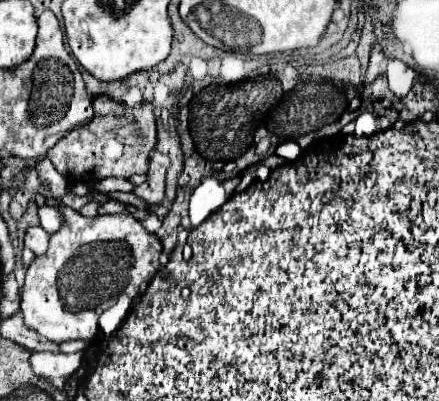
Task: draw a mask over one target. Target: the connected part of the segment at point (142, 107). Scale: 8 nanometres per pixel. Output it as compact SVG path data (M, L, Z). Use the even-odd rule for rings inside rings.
M108 96L94 98L94 118L90 124L68 132L54 148L48 150L48 158L60 174L70 182L90 184L92 180L118 176L130 178L132 174L148 172L148 156L156 148L156 118L154 108L148 102L128 108Z

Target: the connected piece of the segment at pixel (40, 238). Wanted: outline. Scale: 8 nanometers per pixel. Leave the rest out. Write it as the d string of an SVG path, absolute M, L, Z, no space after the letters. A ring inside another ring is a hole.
M32 226L32 228L26 230L24 244L26 244L28 248L32 248L32 252L34 252L36 256L40 256L40 254L44 254L46 248L48 248L48 238L50 238L50 236L44 232L42 226Z

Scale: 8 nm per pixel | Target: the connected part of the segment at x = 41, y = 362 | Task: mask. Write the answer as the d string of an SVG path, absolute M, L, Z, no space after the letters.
M32 352L30 366L36 376L54 380L74 374L82 364L82 354L60 354L60 352Z

